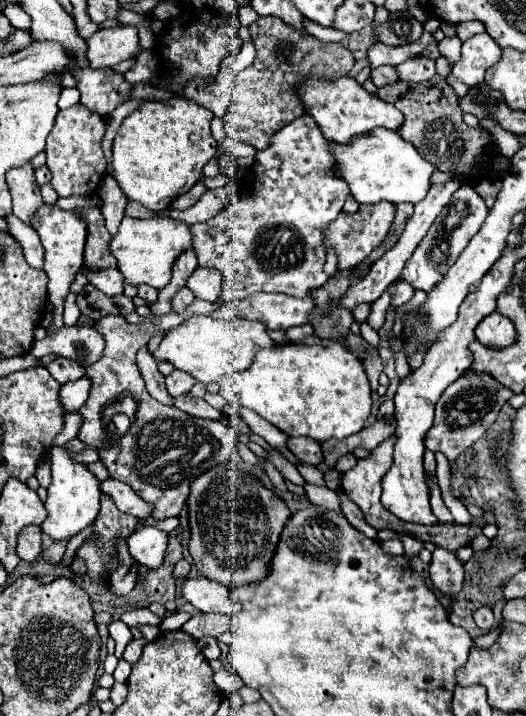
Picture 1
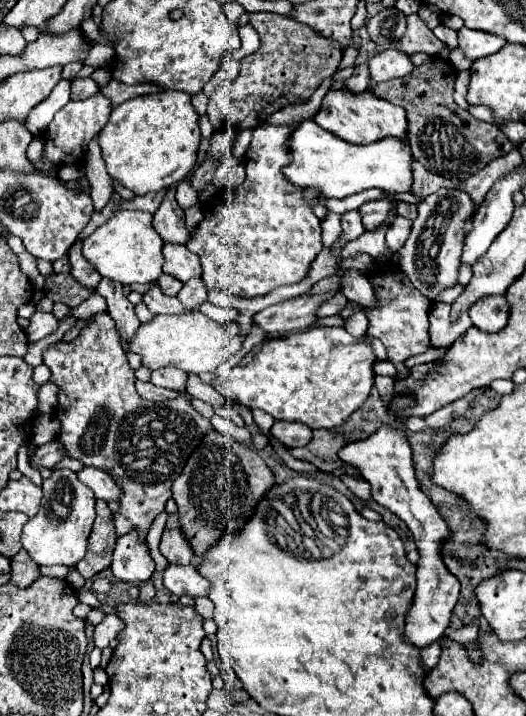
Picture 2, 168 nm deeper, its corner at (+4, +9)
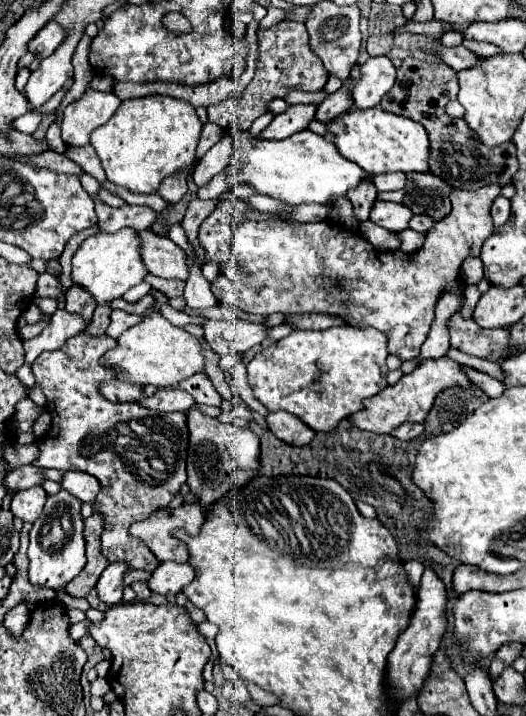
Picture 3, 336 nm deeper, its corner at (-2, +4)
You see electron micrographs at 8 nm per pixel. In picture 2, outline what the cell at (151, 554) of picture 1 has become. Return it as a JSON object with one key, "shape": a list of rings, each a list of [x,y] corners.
{"shape":[[[137,530],[127,532],[117,540],[111,570],[115,578],[125,582],[149,580],[155,572],[155,560],[151,558],[149,546],[145,540],[141,540]]]}

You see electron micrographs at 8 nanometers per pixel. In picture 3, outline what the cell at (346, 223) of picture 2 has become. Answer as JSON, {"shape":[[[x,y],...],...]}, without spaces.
{"shape":[[[371,177],[363,179],[355,189],[349,189],[347,199],[353,203],[353,211],[359,217],[359,221],[369,219],[369,211],[377,199],[377,189],[375,189]]]}

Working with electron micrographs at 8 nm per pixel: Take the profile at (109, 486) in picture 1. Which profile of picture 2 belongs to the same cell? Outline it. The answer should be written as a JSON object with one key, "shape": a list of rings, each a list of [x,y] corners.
{"shape":[[[83,468],[81,472],[77,472],[79,480],[83,484],[87,484],[95,498],[101,498],[101,500],[121,500],[121,494],[123,490],[117,486],[117,482],[107,474],[107,472],[101,472],[97,468]]]}

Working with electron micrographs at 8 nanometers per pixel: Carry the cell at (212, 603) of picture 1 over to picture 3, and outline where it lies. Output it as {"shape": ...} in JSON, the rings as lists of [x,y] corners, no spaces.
{"shape":[[[161,561],[157,569],[151,573],[147,585],[153,593],[161,595],[177,595],[183,585],[189,585],[193,581],[193,569],[187,563],[175,563],[175,561]]]}

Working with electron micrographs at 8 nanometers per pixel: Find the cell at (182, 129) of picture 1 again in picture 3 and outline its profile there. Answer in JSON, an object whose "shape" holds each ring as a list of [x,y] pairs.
{"shape":[[[149,95],[123,101],[115,115],[91,133],[91,145],[111,183],[135,193],[155,193],[163,177],[195,161],[201,127],[195,109],[187,101],[167,95]]]}

